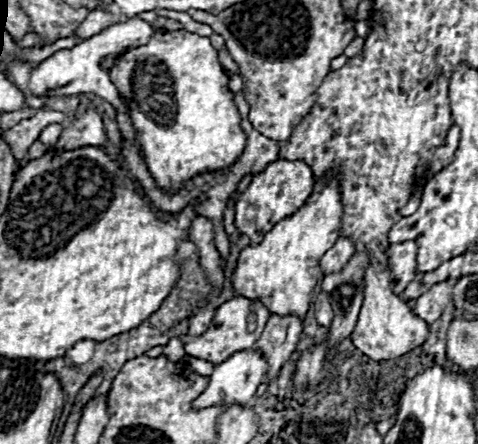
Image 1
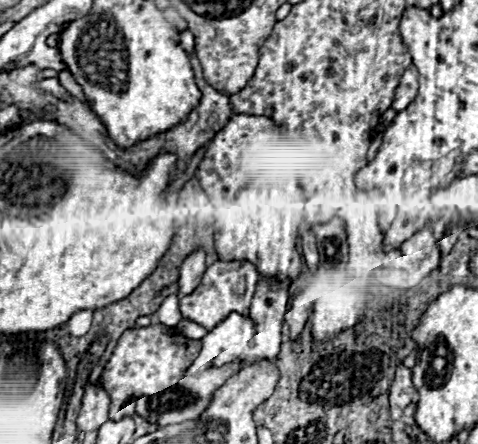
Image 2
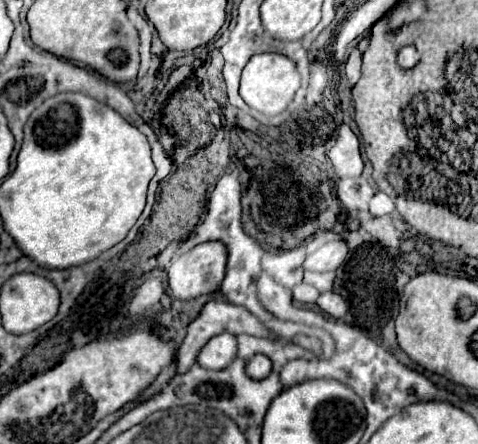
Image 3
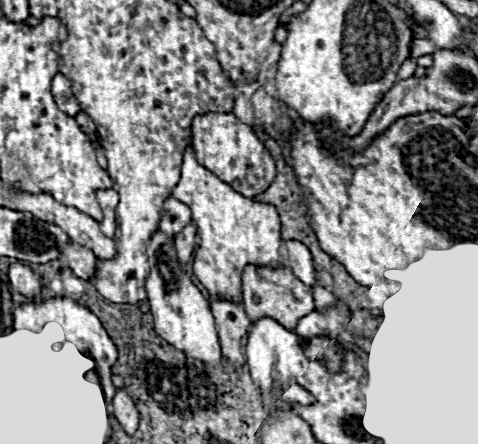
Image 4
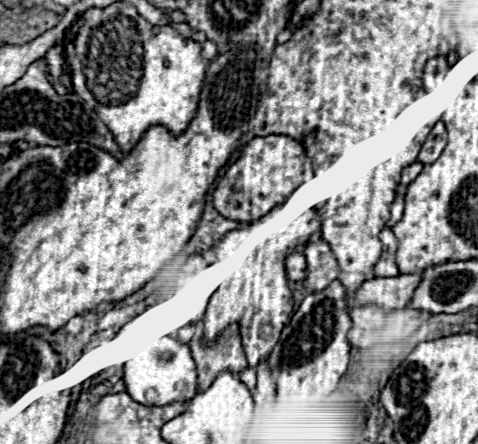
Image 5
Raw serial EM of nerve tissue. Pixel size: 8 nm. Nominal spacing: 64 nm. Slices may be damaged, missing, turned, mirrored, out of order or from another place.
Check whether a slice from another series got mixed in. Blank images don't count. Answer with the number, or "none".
3

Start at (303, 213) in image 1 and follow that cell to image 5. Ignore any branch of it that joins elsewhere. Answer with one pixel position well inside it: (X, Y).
(254, 291)

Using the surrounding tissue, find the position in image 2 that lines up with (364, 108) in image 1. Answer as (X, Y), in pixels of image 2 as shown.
(316, 55)

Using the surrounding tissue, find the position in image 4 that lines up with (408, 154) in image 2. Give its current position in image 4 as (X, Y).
(66, 158)

